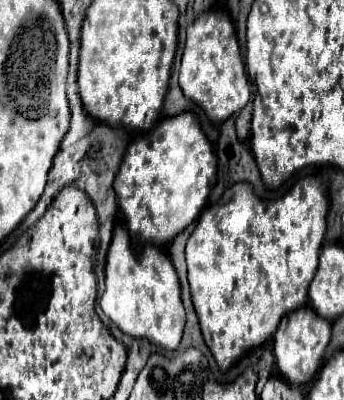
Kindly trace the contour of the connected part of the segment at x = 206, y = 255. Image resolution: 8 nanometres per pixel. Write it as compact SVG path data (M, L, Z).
M307 177L307 179L301 179L285 197L277 199L277 201L269 201L269 203L263 203L251 183L235 183L231 189L227 189L221 197L221 201L215 205L215 207L209 207L205 209L199 219L197 219L197 225L195 225L195 231L191 233L189 241L187 241L187 267L189 267L189 283L191 283L191 297L193 297L193 305L195 305L195 311L199 315L199 325L201 325L201 333L205 337L205 343L207 347L211 349L217 365L221 367L221 371L227 371L233 361L237 361L245 351L253 349L253 345L261 345L265 343L267 339L271 339L275 335L275 329L279 327L279 321L283 319L283 315L291 313L291 309L299 309L299 305L305 305L307 303L307 289L309 289L309 283L315 275L315 269L317 269L317 257L319 257L319 249L323 245L323 237L325 237L325 217L327 217L327 195L323 191L323 185L317 177Z

